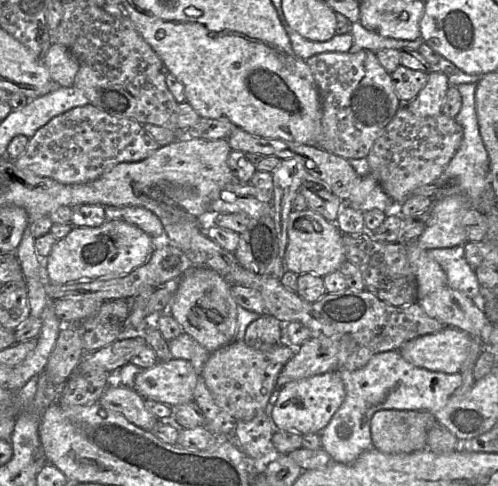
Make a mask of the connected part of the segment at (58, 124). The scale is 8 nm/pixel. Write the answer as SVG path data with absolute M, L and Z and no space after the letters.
M89 103L70 109L39 128L14 163L22 171L62 184L84 184L99 178L117 164L142 161L159 147L137 121L113 117Z

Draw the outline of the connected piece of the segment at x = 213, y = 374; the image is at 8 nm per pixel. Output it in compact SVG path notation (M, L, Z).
M244 340L234 341L211 353L205 361L201 377L215 403L237 421L250 421L265 409L277 392L277 378L293 357L296 348L281 344L270 351L249 347Z

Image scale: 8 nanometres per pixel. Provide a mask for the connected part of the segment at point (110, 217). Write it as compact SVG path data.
M105 206L104 210L106 221L125 221L143 230L158 243L165 241L165 230L163 224L159 217L150 210L137 206Z

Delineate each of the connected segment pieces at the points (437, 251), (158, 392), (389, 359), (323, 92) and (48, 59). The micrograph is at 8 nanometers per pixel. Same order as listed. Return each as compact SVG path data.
M464 245L434 248L427 251L444 270L448 284L471 299L480 296L480 283L465 258Z
M172 358L141 369L135 377L134 390L145 400L174 407L194 401L199 377L190 361Z
M399 350L377 353L370 358L364 367L355 371L340 369L338 374L344 383L346 396L342 405L319 435L322 448L329 454L331 462L341 464L351 464L363 452L374 448L371 439L371 420L376 412L381 410L413 410L428 411L434 414L447 403L462 382L460 373L447 374L417 367L404 359Z
M370 50L357 53L325 52L313 55L305 61L315 80L321 103L322 117L316 147L347 160L367 158L377 137L402 105L394 90L391 73L380 64L376 52Z
M51 44L43 59L51 78L63 87L74 85L79 63L72 53L62 44Z

